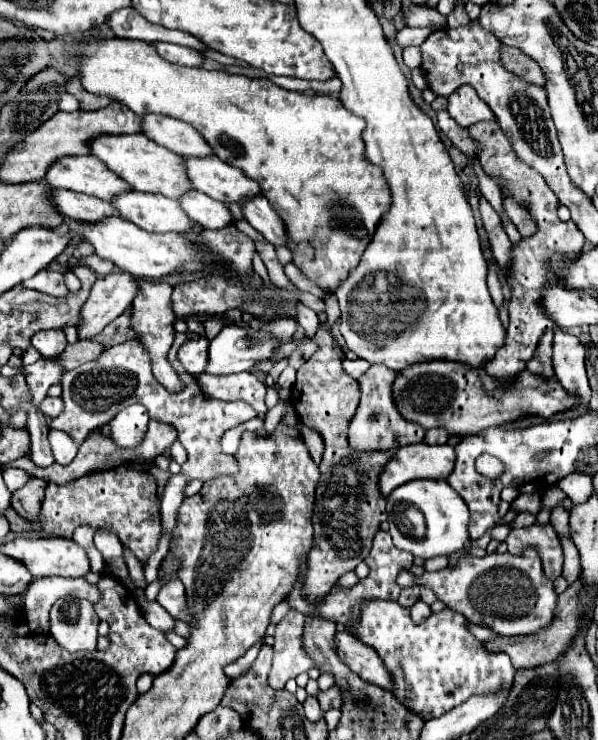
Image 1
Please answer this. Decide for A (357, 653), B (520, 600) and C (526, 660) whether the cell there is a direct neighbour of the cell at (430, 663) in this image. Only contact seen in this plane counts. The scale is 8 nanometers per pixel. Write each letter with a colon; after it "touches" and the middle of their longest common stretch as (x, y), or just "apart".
A: touches (378, 655)
B: touches (458, 613)
C: touches (500, 652)

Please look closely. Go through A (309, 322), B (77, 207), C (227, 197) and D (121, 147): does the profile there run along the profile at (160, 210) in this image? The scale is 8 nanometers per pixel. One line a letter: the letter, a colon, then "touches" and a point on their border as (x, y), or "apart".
A: apart
B: touches (115, 208)
C: apart
D: touches (156, 193)

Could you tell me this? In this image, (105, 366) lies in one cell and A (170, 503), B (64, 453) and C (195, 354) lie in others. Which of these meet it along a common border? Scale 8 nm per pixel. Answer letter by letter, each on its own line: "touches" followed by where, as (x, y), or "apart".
A: touches (185, 476)
B: touches (67, 434)
C: touches (181, 363)

